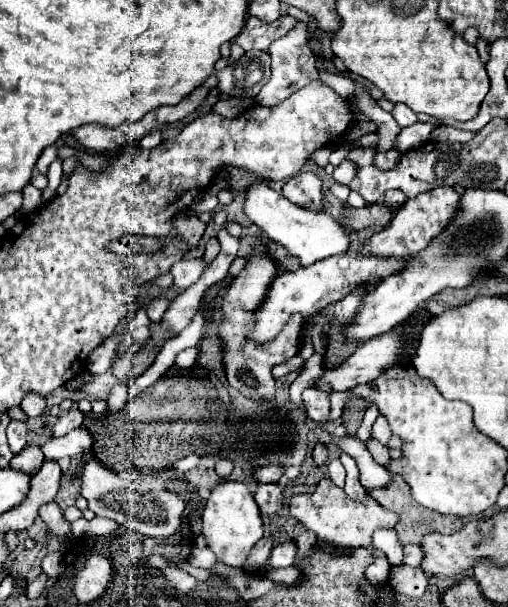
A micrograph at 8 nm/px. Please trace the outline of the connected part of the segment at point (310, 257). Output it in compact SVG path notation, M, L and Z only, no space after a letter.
M255 183L245 191L245 213L247 217L275 243L283 245L289 255L297 257L303 267L313 265L319 259L331 257L333 253L343 253L349 249L349 231L327 211L309 211L283 199L267 183Z

